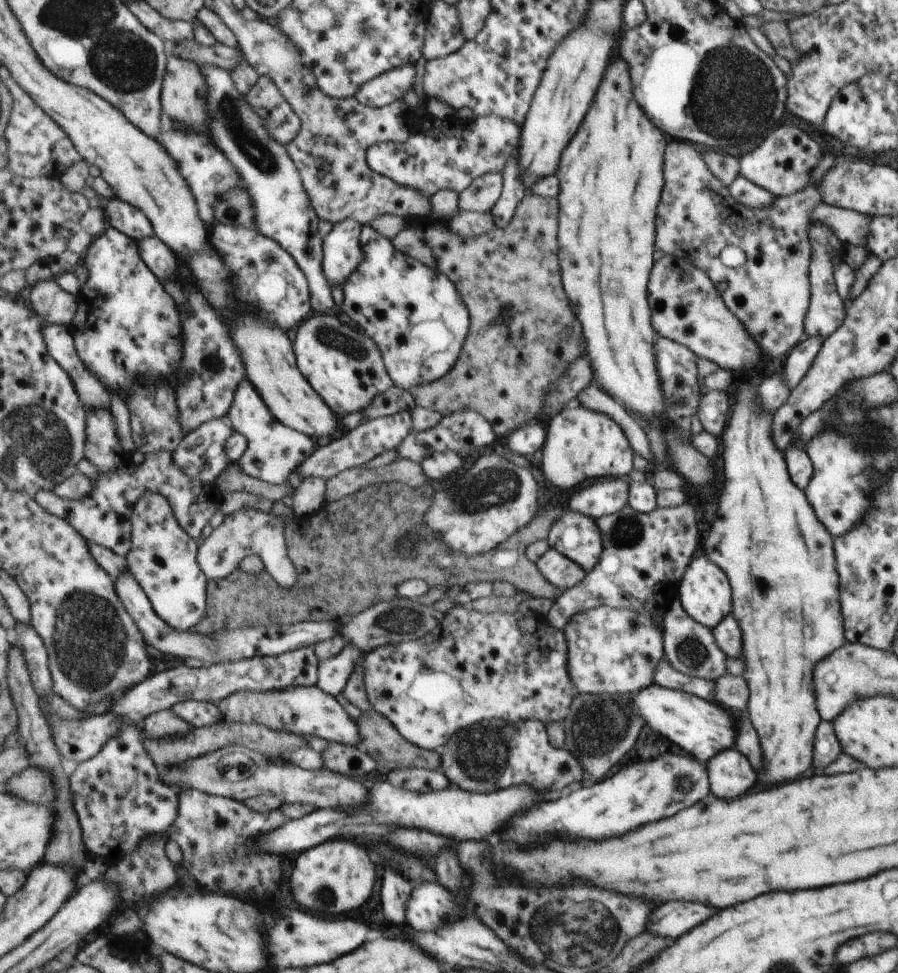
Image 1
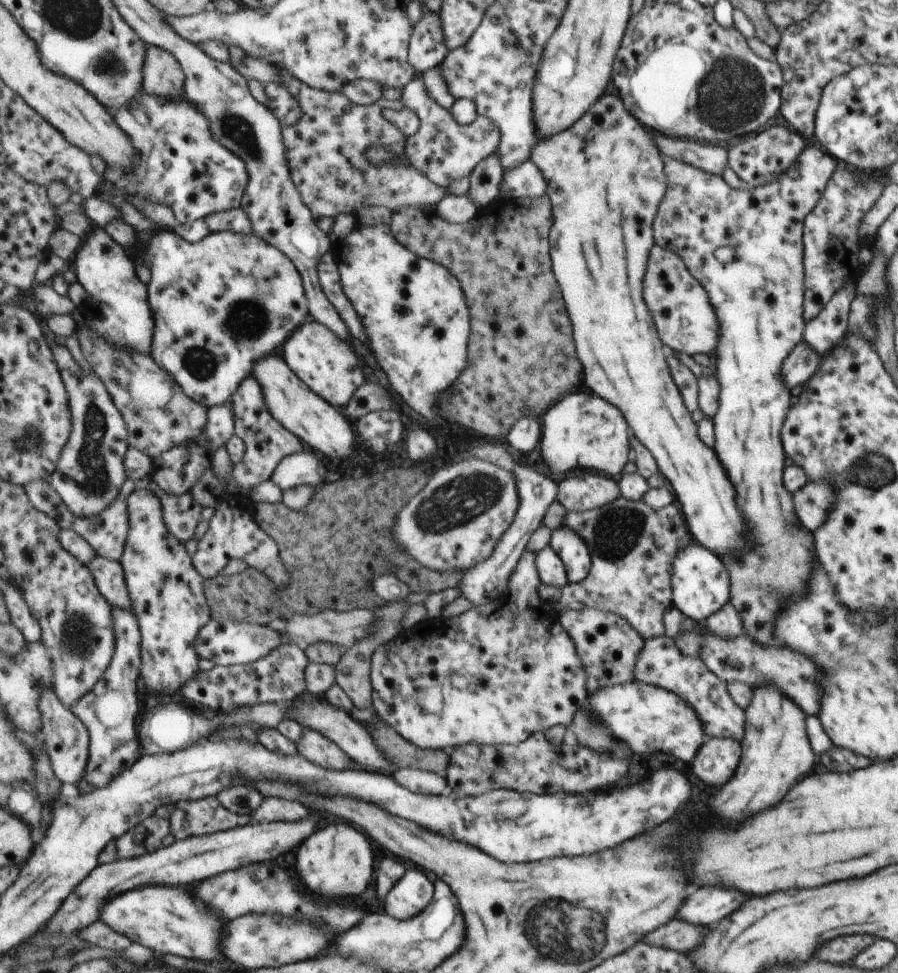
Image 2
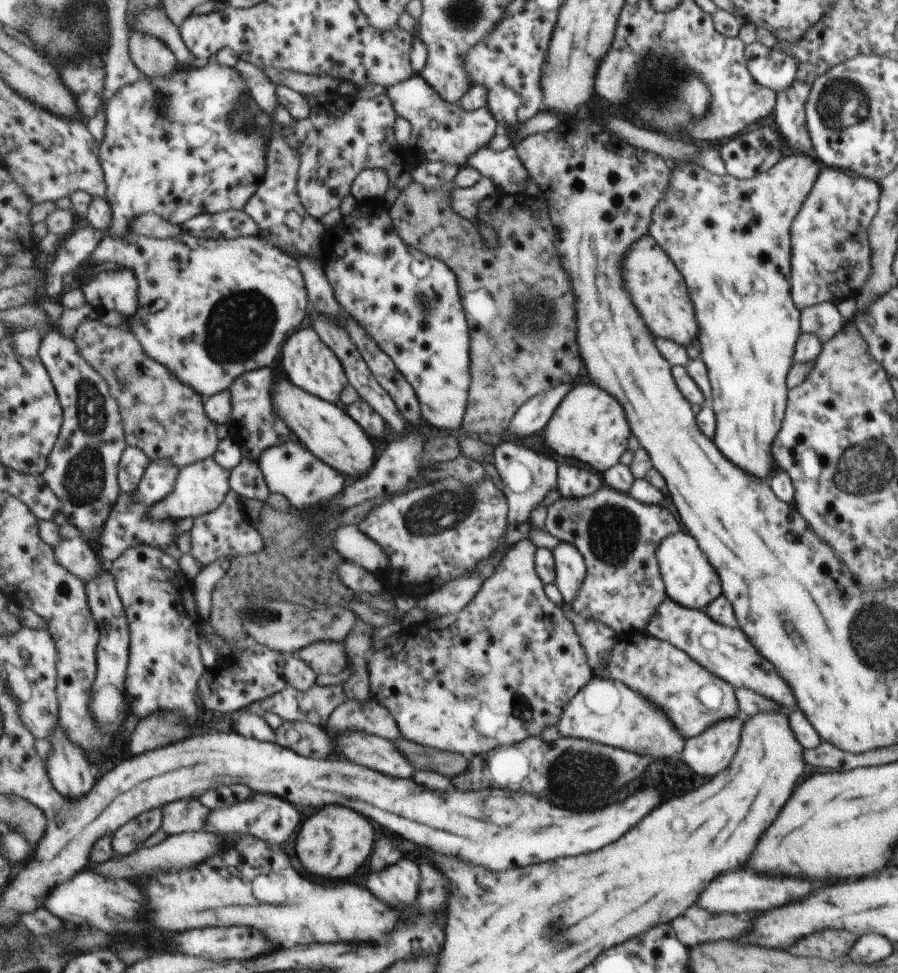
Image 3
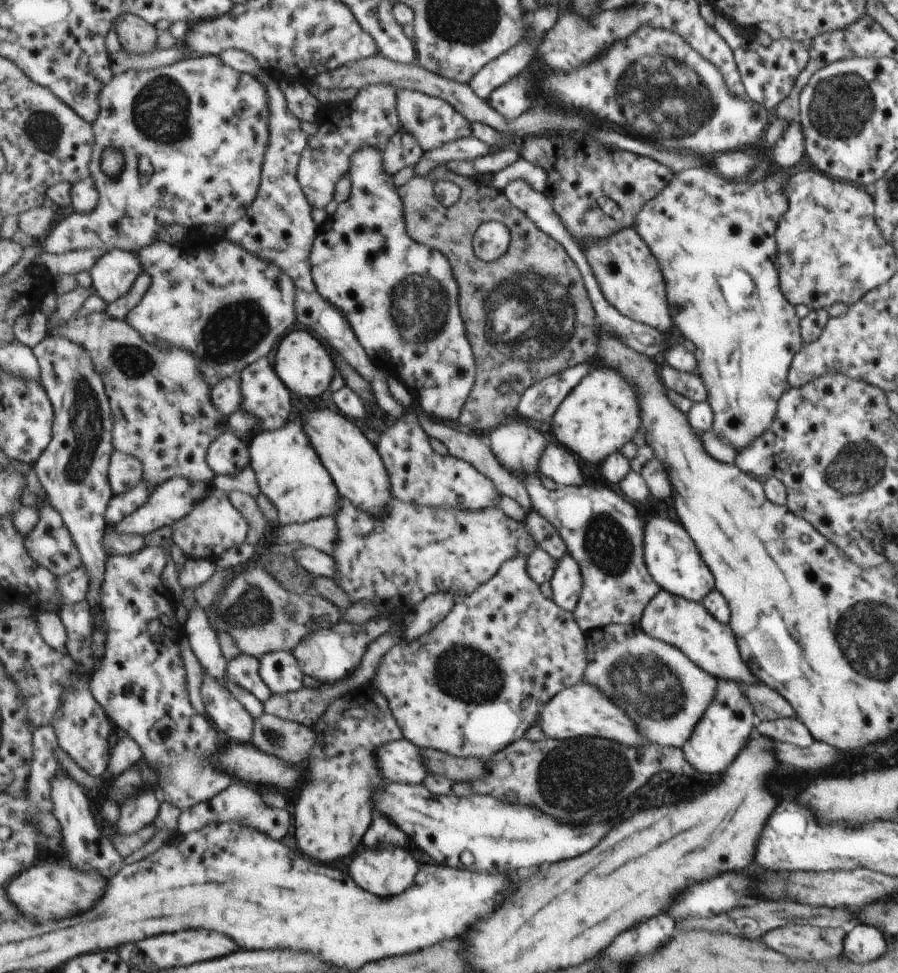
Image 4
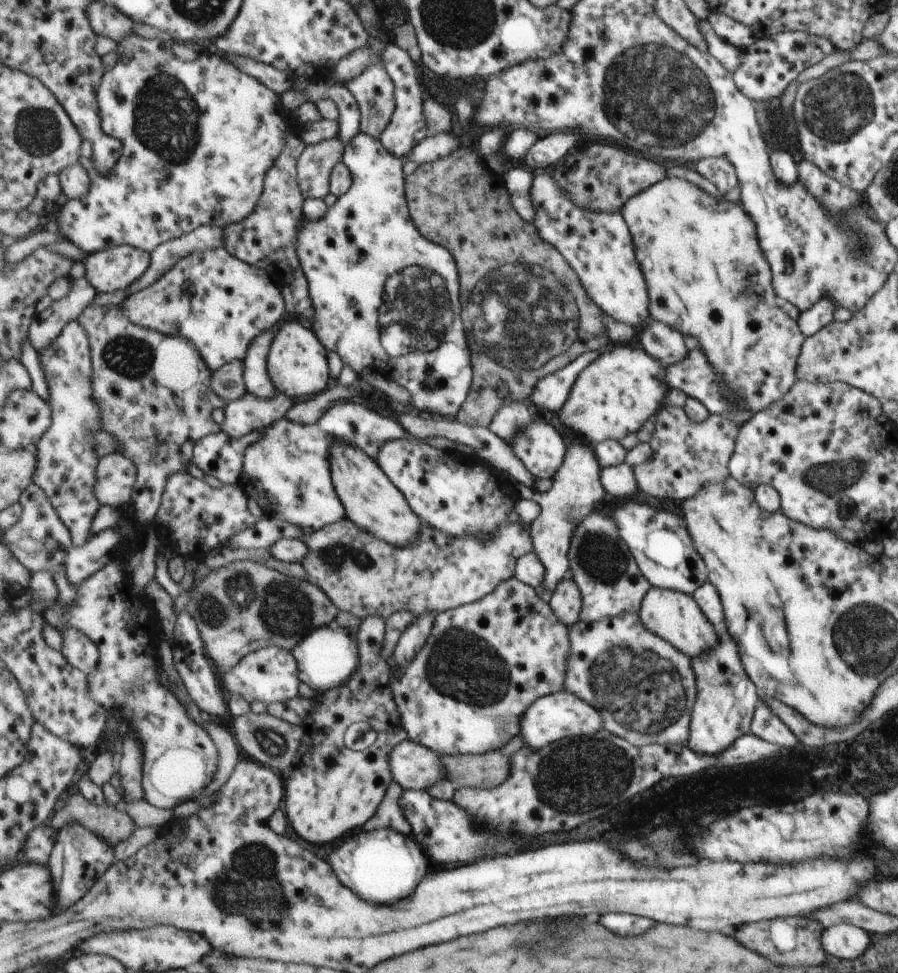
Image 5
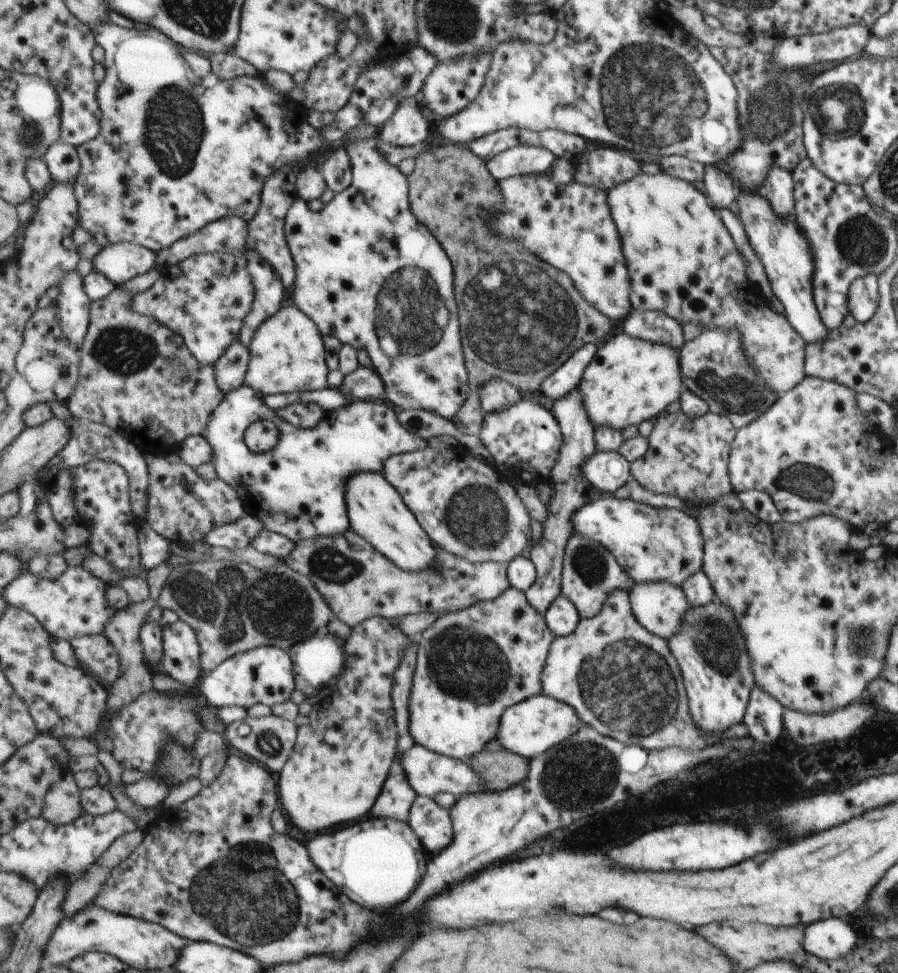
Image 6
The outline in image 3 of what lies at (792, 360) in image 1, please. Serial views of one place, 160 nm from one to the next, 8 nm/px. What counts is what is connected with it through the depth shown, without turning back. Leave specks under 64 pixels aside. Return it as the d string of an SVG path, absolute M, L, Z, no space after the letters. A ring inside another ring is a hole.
M826 303L800 310L801 334L816 336L821 343L835 336L846 322L835 306Z

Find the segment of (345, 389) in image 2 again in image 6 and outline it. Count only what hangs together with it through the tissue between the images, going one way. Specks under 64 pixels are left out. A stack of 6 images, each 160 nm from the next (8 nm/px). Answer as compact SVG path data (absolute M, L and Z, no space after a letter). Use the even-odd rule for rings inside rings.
M286 302L285 306L269 317L256 332L250 346L250 368L246 374L246 384L263 395L289 394L301 391L324 389L329 386L330 368L325 362L325 345L315 321L295 304Z

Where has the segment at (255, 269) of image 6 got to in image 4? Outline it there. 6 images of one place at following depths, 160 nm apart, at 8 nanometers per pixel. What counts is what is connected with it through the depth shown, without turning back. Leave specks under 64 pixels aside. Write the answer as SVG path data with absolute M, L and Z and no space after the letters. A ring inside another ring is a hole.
M272 357L260 358L248 366L239 376L239 381L243 397L241 411L253 414L259 419L259 432L276 431L289 422L293 412L293 392L276 373Z

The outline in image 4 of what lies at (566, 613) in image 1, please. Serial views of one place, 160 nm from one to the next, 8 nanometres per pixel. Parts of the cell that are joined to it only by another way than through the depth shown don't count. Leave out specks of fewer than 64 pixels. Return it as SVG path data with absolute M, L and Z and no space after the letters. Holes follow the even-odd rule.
M540 474L522 475L519 478L526 484L532 496L534 510L557 527L567 543L569 552L580 562L584 585L580 601L572 612L579 626L582 626L582 629L588 633L607 625L639 624L646 605L661 590L647 570L645 563L643 552L645 516L643 512L635 507L635 503L626 502L619 494L601 484L562 486L554 491L545 488Z

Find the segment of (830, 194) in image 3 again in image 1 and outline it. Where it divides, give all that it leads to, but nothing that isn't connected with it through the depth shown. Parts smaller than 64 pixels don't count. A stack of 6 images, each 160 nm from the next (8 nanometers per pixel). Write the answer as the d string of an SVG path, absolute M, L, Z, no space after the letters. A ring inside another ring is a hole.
M810 222L807 228L807 238L810 240L811 246L809 267L811 297L810 309L806 312L806 334L808 337L819 336L819 338L825 339L839 329L846 314L843 298L839 298L834 284L834 267L831 262L833 256L837 256L843 262L845 248L843 248L843 243L839 242L839 238L835 238L835 234L827 226L821 226L819 222Z

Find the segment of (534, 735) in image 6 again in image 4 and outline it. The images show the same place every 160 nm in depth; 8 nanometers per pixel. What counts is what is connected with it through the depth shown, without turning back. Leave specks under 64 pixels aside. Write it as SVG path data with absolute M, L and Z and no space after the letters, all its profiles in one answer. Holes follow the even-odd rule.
M581 681L578 685L566 688L548 703L542 710L539 725L547 738L560 741L577 737L601 737L628 747L641 747L649 743L624 710L605 697L597 685Z

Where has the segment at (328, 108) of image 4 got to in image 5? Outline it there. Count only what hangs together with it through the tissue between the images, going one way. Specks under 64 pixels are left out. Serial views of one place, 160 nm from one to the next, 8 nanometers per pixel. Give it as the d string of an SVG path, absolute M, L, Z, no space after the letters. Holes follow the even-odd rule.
M374 64L345 86L358 103L359 132L379 139L397 110L396 84L389 71ZM339 137L306 146L298 162L298 181L306 199L322 199L331 193L330 178L344 153Z

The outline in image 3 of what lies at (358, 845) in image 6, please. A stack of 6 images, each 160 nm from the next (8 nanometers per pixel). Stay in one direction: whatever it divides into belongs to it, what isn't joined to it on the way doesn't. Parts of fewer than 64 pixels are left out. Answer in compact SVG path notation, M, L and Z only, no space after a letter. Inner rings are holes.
M401 860L399 864L387 868L387 870L381 872L381 874L371 874L367 884L369 884L369 890L371 890L373 894L377 894L379 900L387 902L387 904L393 906L393 908L405 910L405 908L401 908L401 906L413 906L413 904L417 904L417 900L419 900L419 894L421 894L421 870L419 870L417 862L413 862L413 860Z

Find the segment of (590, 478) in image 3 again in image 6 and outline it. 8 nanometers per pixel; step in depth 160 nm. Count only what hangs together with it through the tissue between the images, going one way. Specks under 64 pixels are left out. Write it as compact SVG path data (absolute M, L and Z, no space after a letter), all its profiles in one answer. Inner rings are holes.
M522 400L492 415L486 414L481 440L491 451L498 467L513 470L525 482L550 482L552 470L562 452L564 434L554 413L531 400Z

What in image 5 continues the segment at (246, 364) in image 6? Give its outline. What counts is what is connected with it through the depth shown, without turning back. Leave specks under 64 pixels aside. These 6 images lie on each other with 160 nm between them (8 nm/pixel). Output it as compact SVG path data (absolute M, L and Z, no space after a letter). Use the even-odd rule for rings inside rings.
M233 361L214 372L211 388L223 400L231 402L248 392L244 381L244 362Z

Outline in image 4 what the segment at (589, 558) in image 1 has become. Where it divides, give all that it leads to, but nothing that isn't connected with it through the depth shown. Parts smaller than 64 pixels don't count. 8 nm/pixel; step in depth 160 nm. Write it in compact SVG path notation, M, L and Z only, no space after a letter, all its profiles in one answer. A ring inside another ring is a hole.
M570 552L557 562L558 565L551 582L554 590L552 599L560 607L573 612L580 601L584 585L580 562Z

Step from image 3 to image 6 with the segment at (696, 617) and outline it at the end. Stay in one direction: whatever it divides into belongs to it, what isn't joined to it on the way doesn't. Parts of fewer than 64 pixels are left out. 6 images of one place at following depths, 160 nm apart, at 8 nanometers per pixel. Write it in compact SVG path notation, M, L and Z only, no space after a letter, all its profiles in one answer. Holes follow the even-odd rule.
M663 581L634 584L627 593L638 622L666 640L680 630L683 615L691 607L681 587Z

